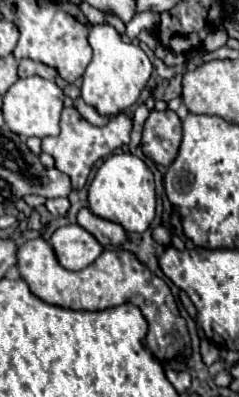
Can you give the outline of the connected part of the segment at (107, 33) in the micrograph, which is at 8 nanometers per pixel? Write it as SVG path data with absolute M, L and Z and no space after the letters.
M94 25L88 41L94 49L94 55L82 77L82 99L100 115L114 117L138 101L140 91L150 79L152 63L138 45L122 41L118 31L110 25Z

